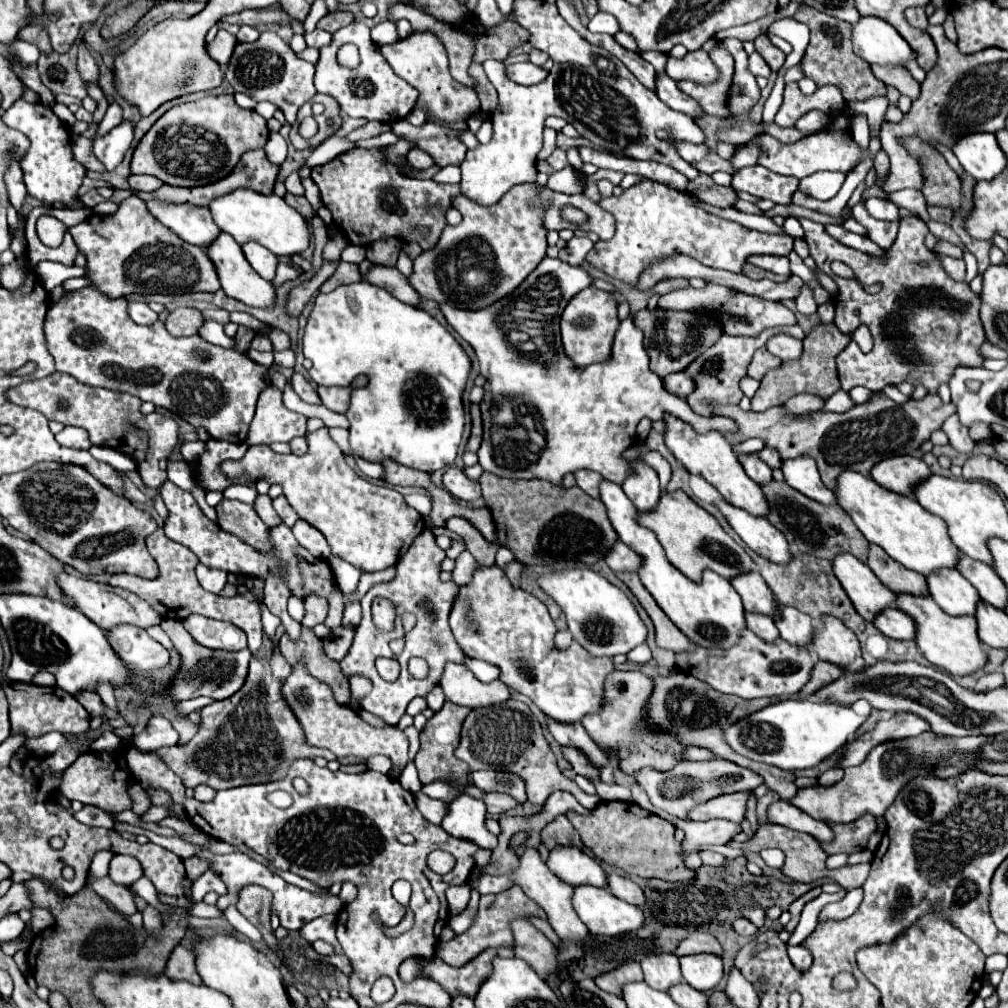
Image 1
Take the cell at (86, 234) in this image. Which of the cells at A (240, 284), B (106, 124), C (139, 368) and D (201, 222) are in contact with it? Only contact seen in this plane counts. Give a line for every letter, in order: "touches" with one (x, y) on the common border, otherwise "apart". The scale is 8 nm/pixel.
A: touches (213, 266)
B: apart
C: touches (106, 294)
D: touches (171, 229)

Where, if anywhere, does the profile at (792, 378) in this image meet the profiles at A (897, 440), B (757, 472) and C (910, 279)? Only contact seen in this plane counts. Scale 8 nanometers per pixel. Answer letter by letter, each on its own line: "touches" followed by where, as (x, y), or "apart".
A: touches (767, 409)
B: apart
C: touches (836, 365)

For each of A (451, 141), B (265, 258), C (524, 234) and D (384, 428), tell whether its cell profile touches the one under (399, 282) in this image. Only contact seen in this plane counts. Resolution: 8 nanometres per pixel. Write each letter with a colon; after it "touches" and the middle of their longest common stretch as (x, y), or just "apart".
A: apart
B: apart
C: touches (414, 288)
D: touches (391, 294)

